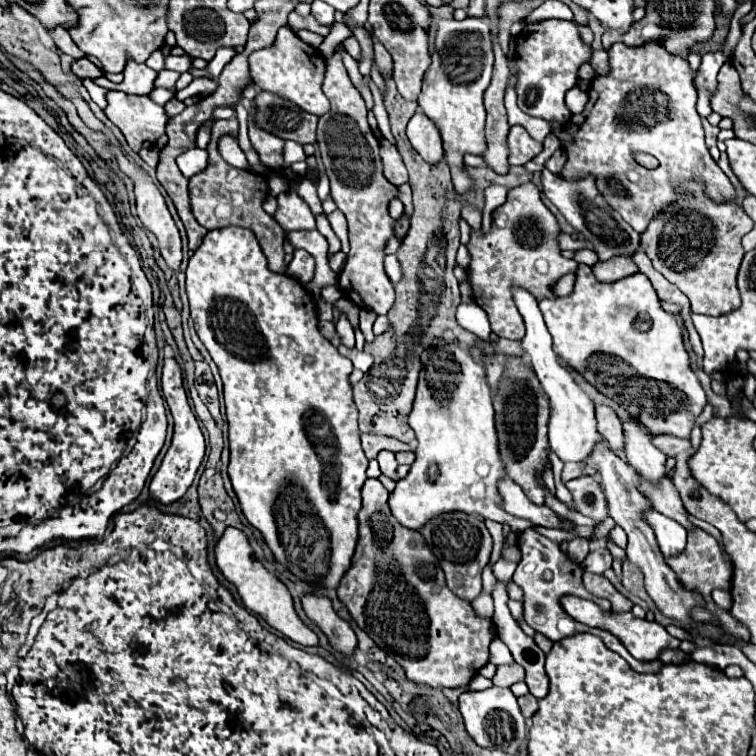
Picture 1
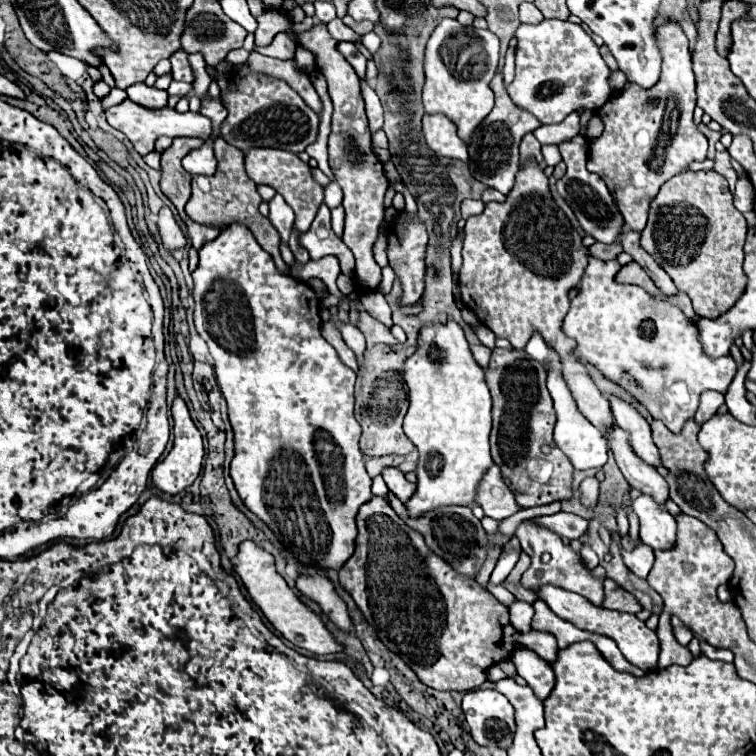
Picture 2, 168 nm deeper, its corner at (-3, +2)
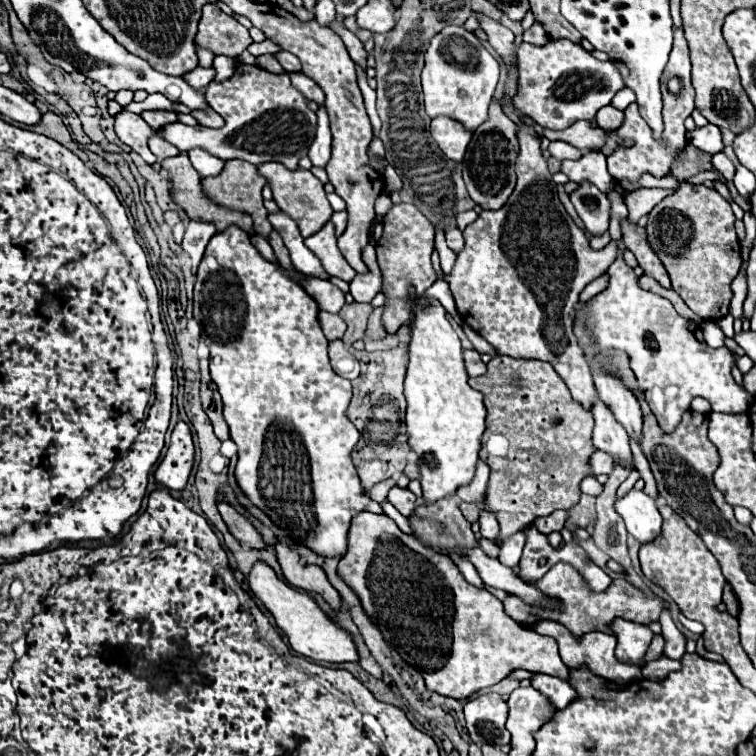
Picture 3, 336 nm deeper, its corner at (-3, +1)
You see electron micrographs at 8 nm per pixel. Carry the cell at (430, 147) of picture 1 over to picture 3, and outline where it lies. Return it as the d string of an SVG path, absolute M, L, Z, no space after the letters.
M436 117L432 119L432 137L438 143L438 147L444 151L444 155L452 161L462 161L466 147L472 139L472 131L468 131L462 123L450 119L450 117Z

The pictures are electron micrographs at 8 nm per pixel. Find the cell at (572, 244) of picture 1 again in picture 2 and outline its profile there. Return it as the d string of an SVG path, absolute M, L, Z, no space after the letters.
M594 242L588 250L590 250L590 254L592 254L594 258L600 258L600 260L614 260L616 254L622 252L622 246L620 246L620 242L616 242L616 244Z

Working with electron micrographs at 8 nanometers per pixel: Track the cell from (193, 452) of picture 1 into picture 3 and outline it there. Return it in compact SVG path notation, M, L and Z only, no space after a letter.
M178 421L178 425L172 431L170 447L166 457L160 461L158 469L154 471L154 477L158 483L162 483L168 489L182 491L186 487L186 481L190 477L194 465L194 443L190 429L184 421Z

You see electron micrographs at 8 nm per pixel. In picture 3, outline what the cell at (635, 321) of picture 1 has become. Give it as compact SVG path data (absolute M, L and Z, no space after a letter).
M620 235L612 239L618 241L618 257L606 271L610 275L610 285L592 301L582 303L576 313L574 333L584 353L592 357L606 349L622 349L630 357L630 367L636 373L638 385L666 433L676 429L694 397L708 399L712 411L718 413L746 413L754 397L732 379L730 371L736 363L732 353L726 347L710 349L696 323L680 317L664 297L644 291L638 285L636 273L622 259L626 247Z

